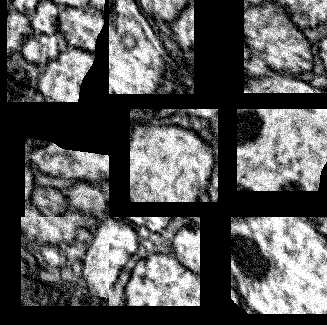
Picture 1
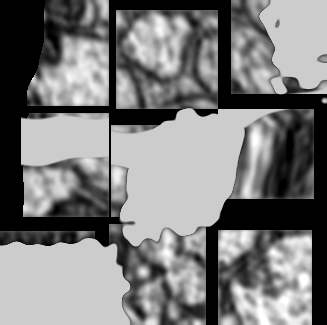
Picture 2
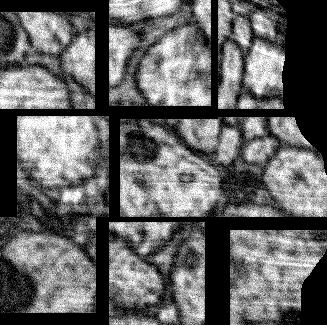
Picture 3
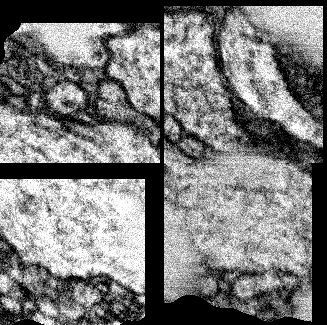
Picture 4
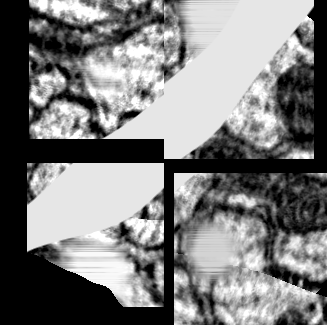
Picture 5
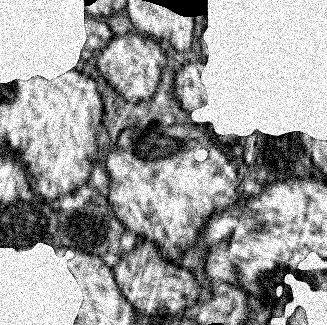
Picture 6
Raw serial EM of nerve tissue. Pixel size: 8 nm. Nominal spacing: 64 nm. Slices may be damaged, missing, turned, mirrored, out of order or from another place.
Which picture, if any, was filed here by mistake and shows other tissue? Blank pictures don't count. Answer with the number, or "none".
4

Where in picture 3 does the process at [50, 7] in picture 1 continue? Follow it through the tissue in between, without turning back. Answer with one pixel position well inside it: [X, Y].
[255, 126]

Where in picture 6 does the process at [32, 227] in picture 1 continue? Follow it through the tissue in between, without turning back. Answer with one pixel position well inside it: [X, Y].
[58, 117]

